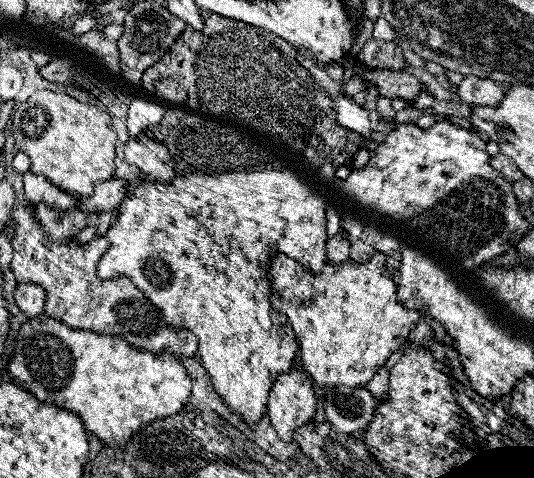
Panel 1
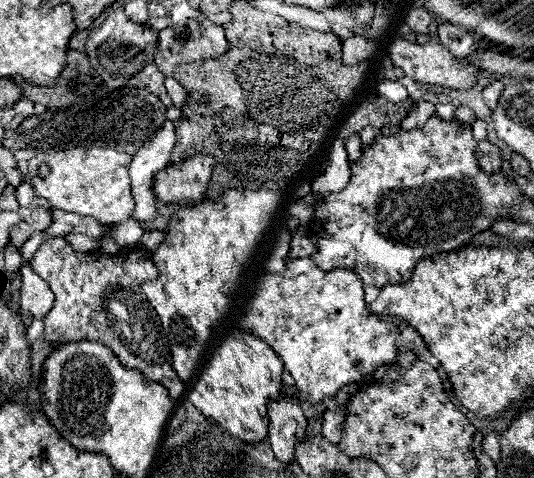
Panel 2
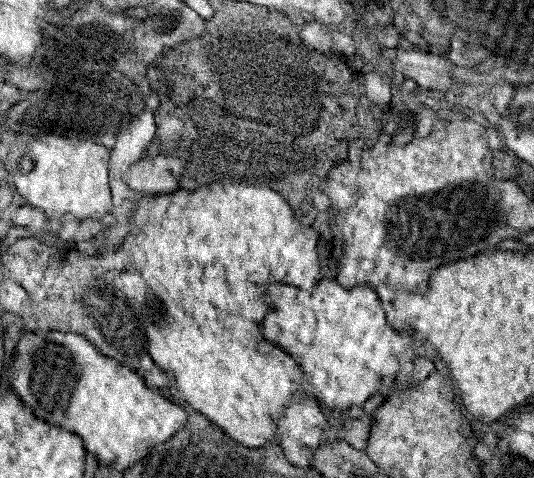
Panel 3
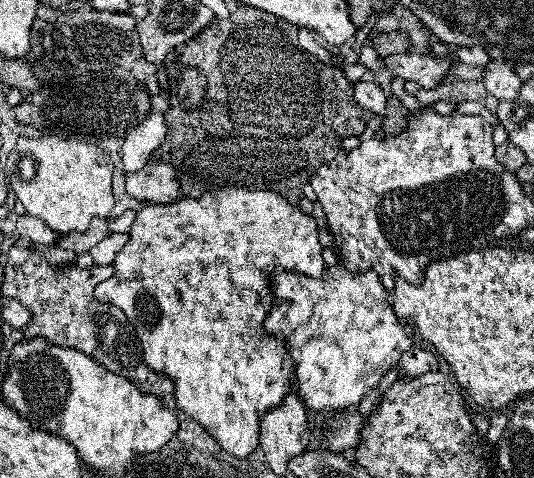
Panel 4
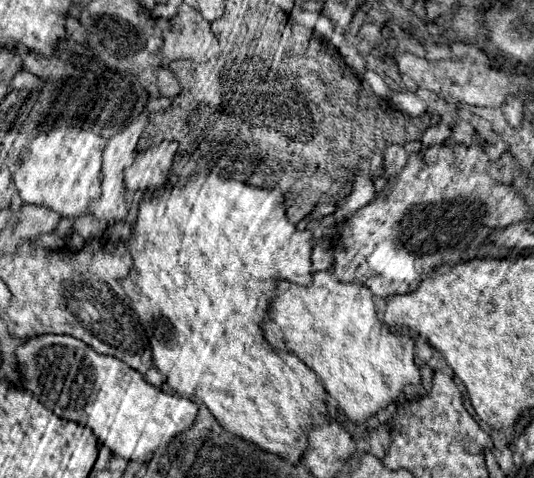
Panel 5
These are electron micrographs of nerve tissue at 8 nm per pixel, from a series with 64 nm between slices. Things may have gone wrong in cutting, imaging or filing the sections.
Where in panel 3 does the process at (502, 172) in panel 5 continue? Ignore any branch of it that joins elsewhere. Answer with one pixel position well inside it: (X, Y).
(505, 164)

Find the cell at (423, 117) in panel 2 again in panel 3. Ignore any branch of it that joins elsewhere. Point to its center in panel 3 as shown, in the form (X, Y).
(425, 117)

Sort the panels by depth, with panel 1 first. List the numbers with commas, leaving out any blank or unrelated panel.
1, 4, 3, 2, 5

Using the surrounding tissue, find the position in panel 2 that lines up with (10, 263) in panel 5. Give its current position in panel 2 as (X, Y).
(49, 260)

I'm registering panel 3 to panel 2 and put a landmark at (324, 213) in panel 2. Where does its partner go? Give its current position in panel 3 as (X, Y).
(344, 228)

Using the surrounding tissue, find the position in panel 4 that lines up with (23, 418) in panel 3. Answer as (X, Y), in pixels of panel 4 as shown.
(18, 430)

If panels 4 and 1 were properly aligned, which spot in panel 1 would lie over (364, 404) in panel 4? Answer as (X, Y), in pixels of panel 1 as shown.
(371, 387)

